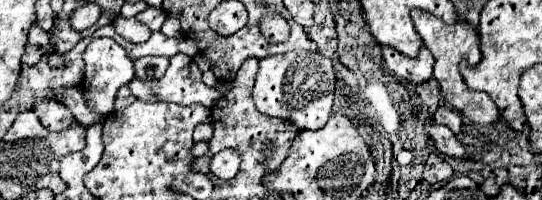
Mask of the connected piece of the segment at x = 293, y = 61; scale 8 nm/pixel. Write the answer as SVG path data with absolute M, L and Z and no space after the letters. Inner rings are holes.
M292 50L286 54L266 56L260 60L252 96L260 112L288 120L296 124L300 130L316 130L322 128L332 114L334 82L336 82L336 74L330 58L318 52Z

